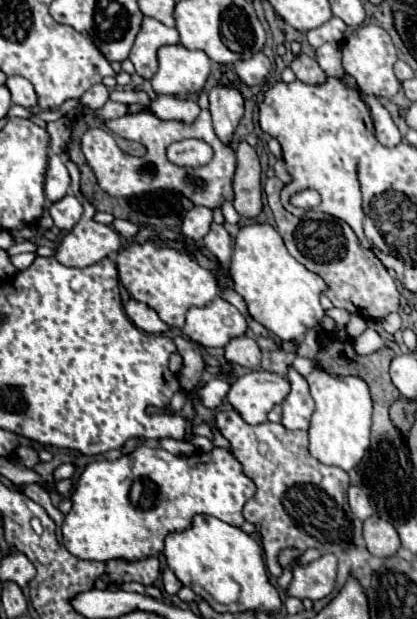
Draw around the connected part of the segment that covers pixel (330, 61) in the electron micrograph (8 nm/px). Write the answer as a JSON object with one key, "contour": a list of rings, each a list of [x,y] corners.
{"contour":[[[324,43],[322,47],[316,49],[316,59],[318,59],[318,63],[320,63],[320,67],[324,69],[326,75],[334,75],[334,77],[342,77],[344,75],[340,45]]]}

